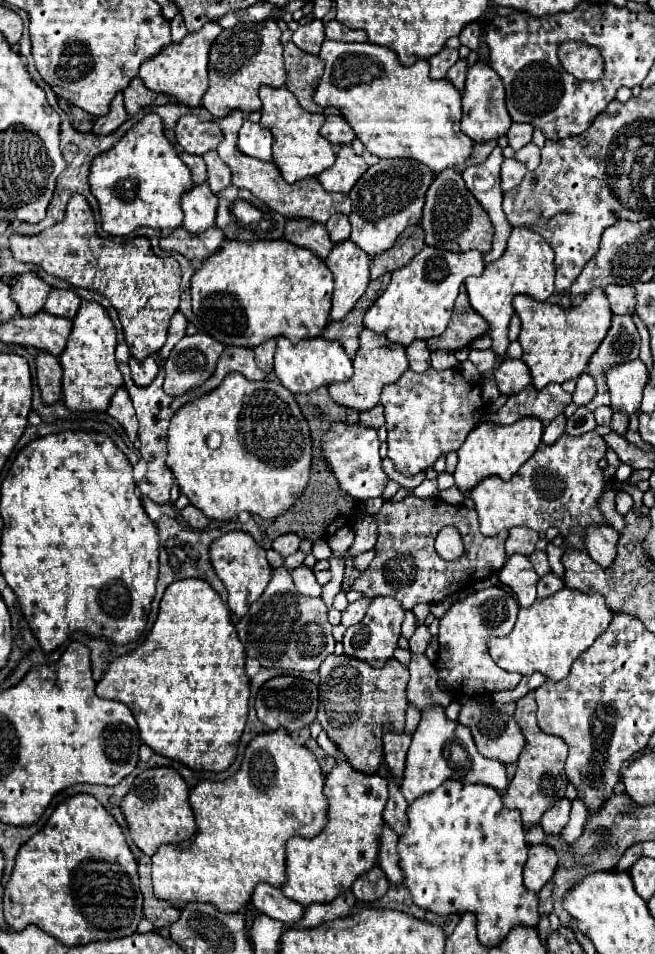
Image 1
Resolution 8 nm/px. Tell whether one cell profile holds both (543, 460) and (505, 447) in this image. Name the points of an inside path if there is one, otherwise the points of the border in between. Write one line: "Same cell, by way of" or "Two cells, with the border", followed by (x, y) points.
Two cells, with the border (468, 494), (471, 488), (476, 487), (481, 480), (489, 476), (499, 476), (499, 478), (509, 481), (532, 459), (542, 441)

